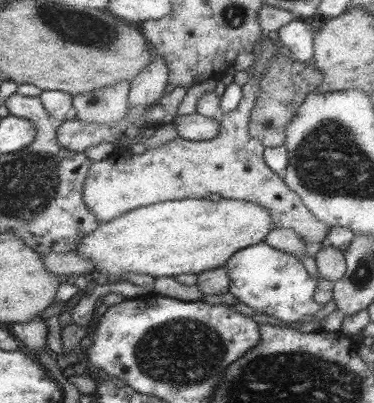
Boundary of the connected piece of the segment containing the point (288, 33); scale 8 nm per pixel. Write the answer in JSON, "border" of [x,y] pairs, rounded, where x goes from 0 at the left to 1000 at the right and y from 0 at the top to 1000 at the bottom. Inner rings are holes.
{"border":[[[789,45],[754,62],[741,79],[741,109],[762,112],[775,141],[802,154],[832,151],[837,84],[824,57]]]}

